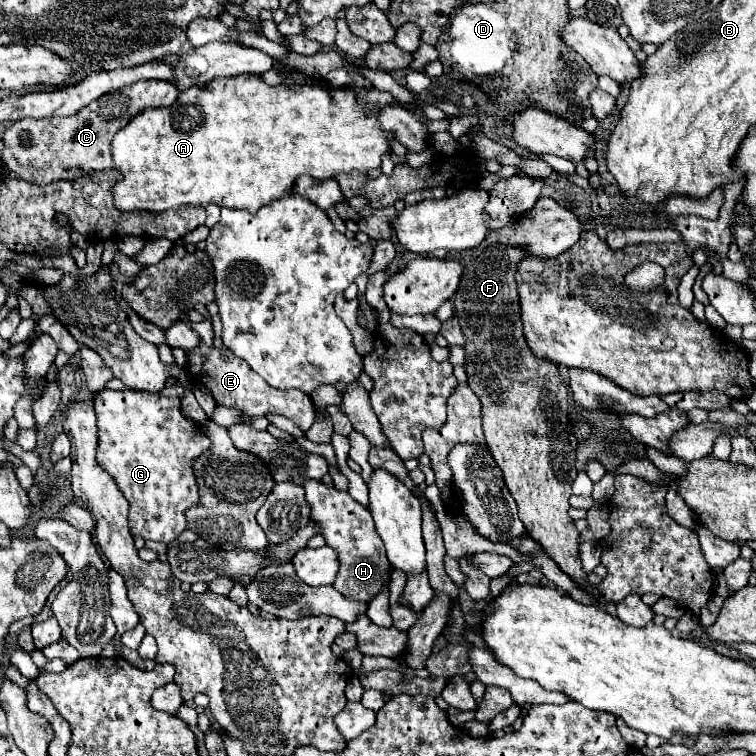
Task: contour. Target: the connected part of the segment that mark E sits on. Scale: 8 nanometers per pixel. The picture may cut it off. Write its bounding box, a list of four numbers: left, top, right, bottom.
[185,343,315,431]

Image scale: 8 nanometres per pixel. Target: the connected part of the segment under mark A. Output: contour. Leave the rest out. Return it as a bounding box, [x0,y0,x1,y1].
[111,75,391,213]

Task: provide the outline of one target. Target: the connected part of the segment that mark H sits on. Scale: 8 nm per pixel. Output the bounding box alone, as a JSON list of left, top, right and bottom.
[303,479,389,603]

